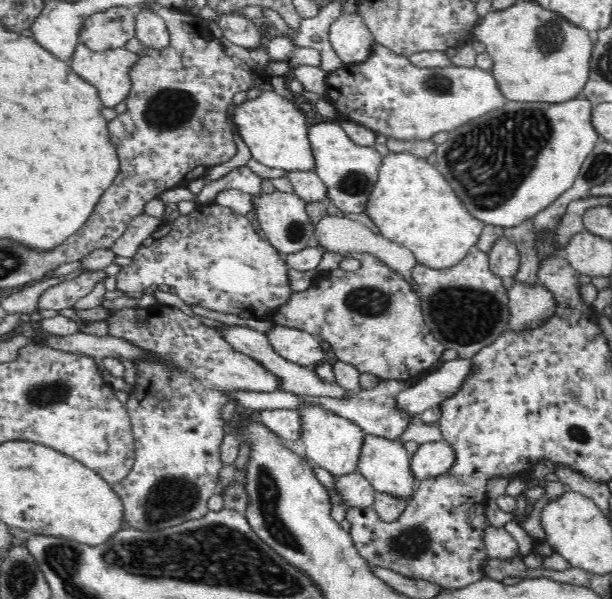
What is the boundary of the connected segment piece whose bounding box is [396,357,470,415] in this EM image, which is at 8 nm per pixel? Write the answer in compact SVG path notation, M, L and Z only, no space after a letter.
M466 359L446 361L439 369L427 374L423 381L408 383L408 386L396 394L396 405L400 411L410 415L420 415L428 409L434 409L450 392L458 392L462 380L470 374L470 363Z

